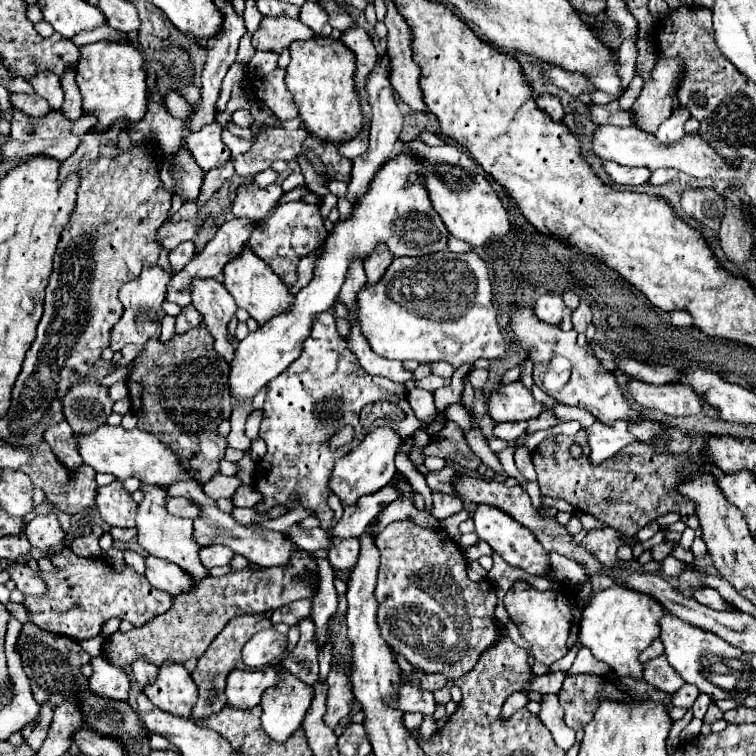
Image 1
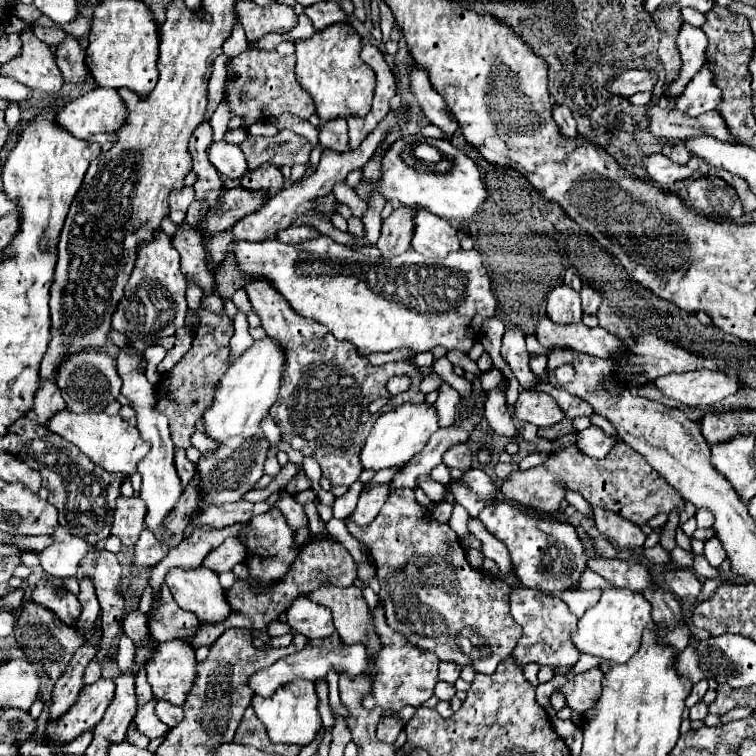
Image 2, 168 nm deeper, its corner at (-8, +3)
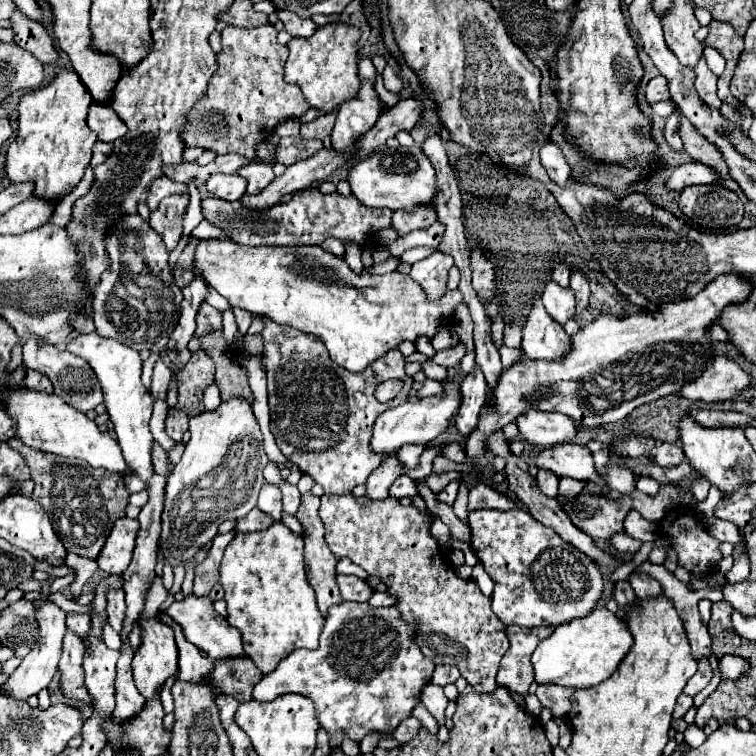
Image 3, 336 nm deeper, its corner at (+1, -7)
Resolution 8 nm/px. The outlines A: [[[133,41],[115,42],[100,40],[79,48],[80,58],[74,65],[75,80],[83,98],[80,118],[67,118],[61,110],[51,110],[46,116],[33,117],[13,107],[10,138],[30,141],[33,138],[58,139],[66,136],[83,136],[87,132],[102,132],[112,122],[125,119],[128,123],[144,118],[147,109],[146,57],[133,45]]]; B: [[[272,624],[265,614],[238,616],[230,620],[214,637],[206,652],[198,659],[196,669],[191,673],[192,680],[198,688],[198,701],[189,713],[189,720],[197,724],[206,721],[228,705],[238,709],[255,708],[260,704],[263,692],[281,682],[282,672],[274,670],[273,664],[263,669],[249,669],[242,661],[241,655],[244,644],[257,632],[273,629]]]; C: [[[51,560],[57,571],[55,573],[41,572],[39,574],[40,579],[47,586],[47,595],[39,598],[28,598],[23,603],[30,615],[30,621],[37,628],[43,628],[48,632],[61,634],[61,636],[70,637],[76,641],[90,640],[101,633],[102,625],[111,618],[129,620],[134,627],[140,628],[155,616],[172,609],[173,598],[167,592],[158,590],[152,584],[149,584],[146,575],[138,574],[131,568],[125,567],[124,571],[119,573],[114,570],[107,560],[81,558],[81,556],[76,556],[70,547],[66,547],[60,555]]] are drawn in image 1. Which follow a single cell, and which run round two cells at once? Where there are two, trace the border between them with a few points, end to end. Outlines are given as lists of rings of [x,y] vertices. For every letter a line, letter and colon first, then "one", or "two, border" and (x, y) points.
A: two, border (83, 113), (90, 113), (96, 117), (93, 130)
B: two, border (248, 669), (236, 669), (227, 676), (224, 692), (228, 704)
C: one

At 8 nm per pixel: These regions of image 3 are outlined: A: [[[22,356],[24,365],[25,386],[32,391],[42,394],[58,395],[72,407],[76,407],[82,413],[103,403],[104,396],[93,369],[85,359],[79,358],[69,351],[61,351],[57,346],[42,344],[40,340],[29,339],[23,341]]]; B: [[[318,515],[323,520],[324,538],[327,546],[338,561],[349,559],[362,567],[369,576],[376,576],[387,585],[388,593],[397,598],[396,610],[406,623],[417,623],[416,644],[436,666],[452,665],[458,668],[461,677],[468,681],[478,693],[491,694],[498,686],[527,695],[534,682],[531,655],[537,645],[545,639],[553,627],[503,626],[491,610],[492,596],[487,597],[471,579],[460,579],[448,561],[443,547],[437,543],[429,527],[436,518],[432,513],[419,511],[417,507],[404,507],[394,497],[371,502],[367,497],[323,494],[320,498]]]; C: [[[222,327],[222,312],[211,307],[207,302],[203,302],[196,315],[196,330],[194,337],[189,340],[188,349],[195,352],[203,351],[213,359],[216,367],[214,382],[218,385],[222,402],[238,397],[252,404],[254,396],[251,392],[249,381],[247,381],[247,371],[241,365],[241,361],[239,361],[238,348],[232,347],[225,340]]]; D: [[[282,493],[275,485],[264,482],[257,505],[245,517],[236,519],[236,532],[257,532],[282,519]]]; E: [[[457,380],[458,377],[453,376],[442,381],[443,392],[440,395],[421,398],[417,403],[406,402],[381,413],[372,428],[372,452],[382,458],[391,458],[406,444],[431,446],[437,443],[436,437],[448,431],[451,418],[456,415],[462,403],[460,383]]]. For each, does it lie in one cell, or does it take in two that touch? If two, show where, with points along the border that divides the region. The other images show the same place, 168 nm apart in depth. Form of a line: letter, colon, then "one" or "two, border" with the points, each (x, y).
A: two, border (24, 366), (35, 368), (42, 373), (50, 381), (54, 393)
B: two, border (506, 626), (509, 646), (500, 659), (496, 672), (495, 679), (498, 685)
C: two, border (221, 329), (209, 331), (203, 336), (194, 336)
D: two, border (255, 506), (265, 513), (275, 521)
E: one

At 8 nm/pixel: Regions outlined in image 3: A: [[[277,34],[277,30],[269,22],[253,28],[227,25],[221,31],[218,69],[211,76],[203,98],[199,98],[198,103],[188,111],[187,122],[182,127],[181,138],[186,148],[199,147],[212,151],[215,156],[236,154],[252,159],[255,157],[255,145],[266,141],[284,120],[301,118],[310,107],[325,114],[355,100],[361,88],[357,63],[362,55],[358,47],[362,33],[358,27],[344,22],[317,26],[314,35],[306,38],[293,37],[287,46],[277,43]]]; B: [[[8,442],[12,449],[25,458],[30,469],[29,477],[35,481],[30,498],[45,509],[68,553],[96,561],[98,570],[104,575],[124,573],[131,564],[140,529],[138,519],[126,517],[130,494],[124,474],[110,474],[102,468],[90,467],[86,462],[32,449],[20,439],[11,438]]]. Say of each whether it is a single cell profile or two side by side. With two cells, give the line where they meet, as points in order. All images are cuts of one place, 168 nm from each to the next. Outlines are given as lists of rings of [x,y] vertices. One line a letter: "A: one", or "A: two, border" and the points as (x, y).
A: two, border (287, 46), (287, 58), (283, 65), (283, 77), (299, 88), (303, 98), (310, 106)
B: two, border (125, 516), (120, 516), (114, 522), (94, 560)

